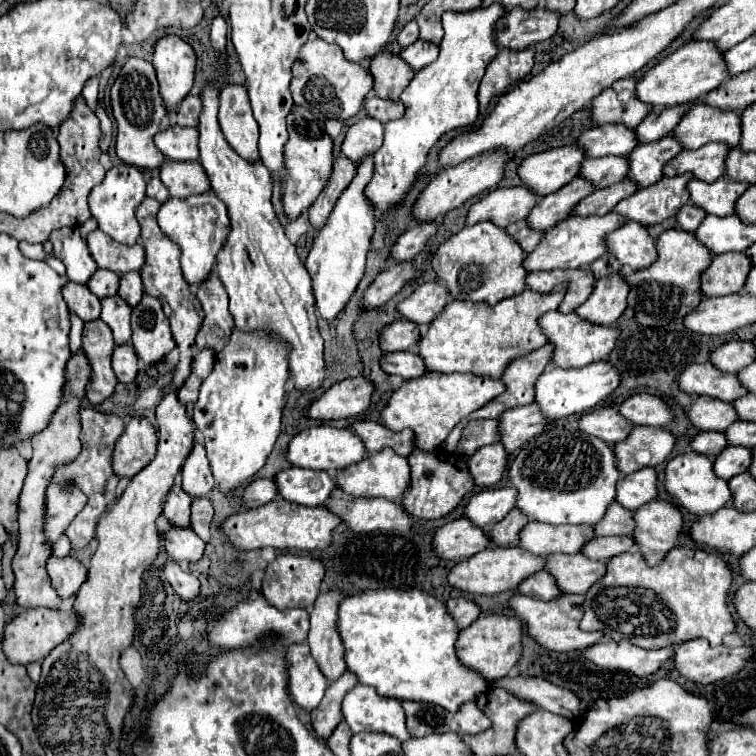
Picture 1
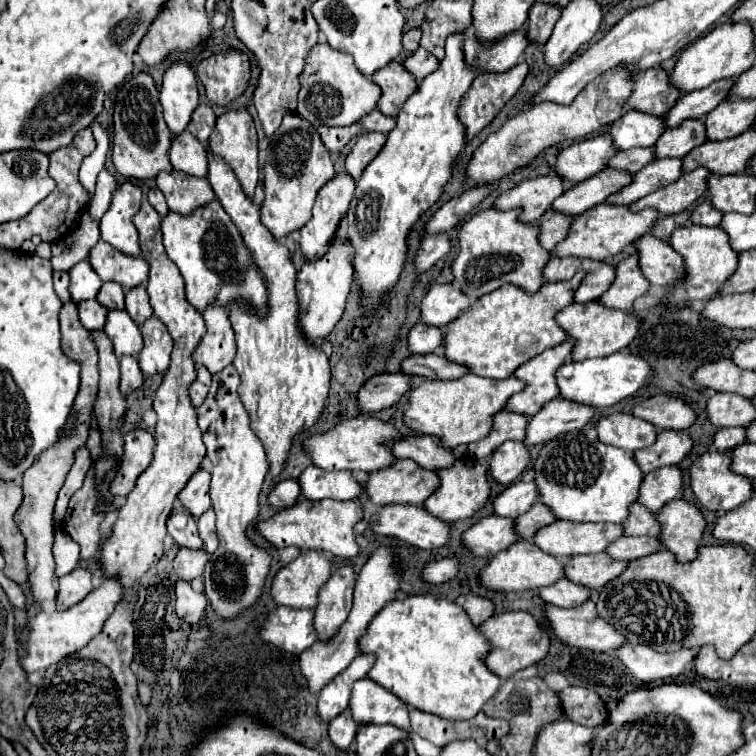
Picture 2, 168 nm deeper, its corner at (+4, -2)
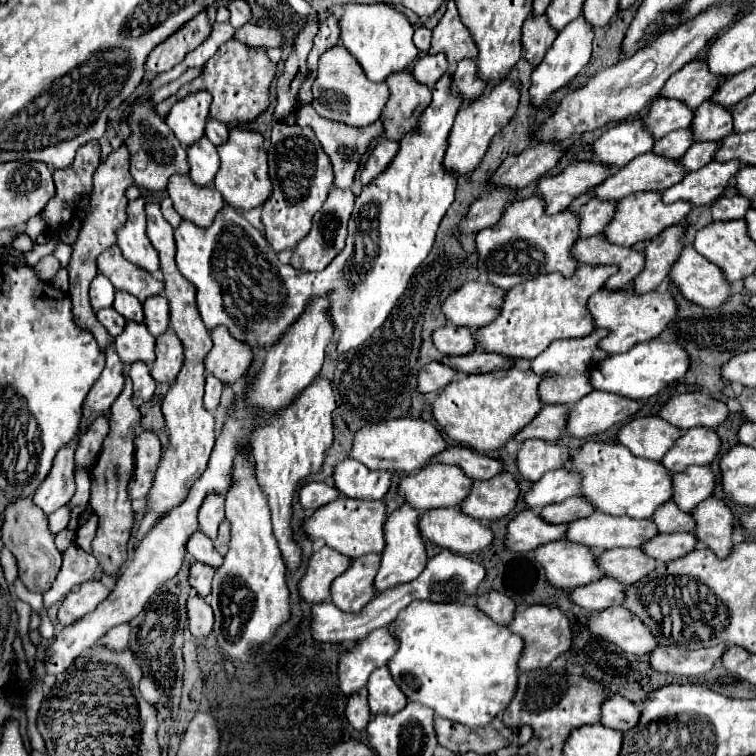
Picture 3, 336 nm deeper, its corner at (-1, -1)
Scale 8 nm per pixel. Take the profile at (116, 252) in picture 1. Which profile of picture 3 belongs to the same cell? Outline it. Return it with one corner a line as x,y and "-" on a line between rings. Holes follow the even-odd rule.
117,245
105,249
97,257
99,273
103,273
117,291
125,291
135,295
139,301
145,301
151,295
163,293
163,283
157,281
149,271
129,263

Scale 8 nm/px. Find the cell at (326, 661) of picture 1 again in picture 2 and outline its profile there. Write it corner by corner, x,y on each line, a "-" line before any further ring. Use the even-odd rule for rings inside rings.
340,566
334,570
330,580
320,588
318,606
314,624
320,632
320,640
332,638
340,624
346,620
350,608
352,608
352,592
354,592
356,574
352,566

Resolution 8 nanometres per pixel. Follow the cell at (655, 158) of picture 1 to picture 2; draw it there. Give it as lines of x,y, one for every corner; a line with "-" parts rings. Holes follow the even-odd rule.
690,118
674,128
668,128
664,136
660,136
660,140
656,142
656,156
658,158
686,156
692,148
704,144
706,140
708,138
704,122
700,122
698,118

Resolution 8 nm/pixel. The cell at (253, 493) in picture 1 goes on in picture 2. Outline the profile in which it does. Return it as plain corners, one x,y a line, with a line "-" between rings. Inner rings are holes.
282,480
274,486
274,490
268,496
268,502
272,504
272,508
282,510
288,506
294,506
300,498
300,484
298,480

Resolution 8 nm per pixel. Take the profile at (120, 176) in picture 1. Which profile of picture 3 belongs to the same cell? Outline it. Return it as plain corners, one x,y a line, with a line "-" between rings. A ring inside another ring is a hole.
145,197
129,201
127,221
121,229
117,229
117,247
123,251
127,261
153,273
159,267
159,257
145,235
145,205

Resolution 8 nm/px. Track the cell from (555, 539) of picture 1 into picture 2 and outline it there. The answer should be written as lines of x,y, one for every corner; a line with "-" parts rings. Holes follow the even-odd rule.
558,520
540,532
536,532
534,542
544,552
556,556
556,558
570,558
576,554
586,552
602,552
606,550
614,540
624,536
622,524
592,524
592,522
570,522
570,520

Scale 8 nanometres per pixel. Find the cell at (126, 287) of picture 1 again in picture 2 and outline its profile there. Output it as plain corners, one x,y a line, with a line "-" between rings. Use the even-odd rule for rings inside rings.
136,288
136,292
126,292
126,312
138,326
144,324
154,314
146,288

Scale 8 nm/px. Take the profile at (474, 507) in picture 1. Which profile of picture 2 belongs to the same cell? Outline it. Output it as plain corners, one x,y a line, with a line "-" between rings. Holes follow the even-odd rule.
518,480
494,500
494,514
518,518
540,500
540,490
534,480

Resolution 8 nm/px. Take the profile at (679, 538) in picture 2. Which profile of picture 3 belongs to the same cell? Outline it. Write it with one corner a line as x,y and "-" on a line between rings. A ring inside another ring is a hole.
705,499
705,503
697,505
697,511
691,513
697,527
693,535
697,535
699,545
711,549
719,559
725,559
731,549
731,529
733,515
729,507
719,499

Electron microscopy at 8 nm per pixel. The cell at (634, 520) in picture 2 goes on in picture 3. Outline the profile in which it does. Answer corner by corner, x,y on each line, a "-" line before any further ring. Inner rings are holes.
673,501
663,503
663,507
659,507
651,519
653,519
653,523
657,523
659,533
679,533
679,531
695,529
691,515
681,511

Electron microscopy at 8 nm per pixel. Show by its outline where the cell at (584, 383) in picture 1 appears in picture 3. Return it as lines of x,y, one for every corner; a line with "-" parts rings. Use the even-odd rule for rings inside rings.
647,341
647,343
635,345
633,349
629,349
623,355
611,355
611,357
599,361
591,369
589,379
591,379
591,385
595,389
617,393
621,397
629,397
629,399
639,401
639,399
647,399
647,397
659,393
663,387
681,379
687,369
689,369
689,357
679,345
661,343
661,341

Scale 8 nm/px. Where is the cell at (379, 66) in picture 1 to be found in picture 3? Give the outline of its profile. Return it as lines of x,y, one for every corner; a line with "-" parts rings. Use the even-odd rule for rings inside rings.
407,69
397,71
397,75
389,75
385,83
391,97
381,113
381,121
385,125
385,135
399,141
415,127
417,117
431,103
431,89
417,83

